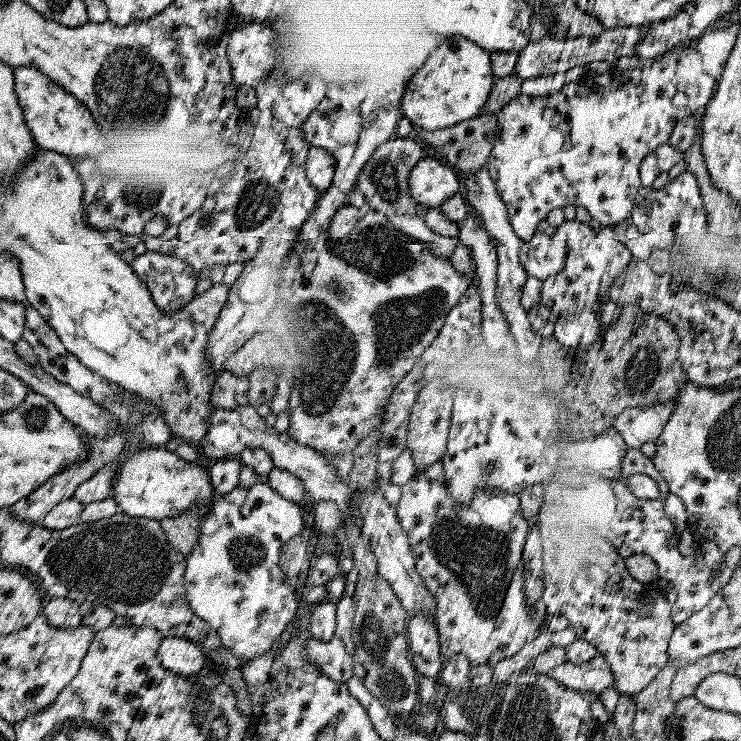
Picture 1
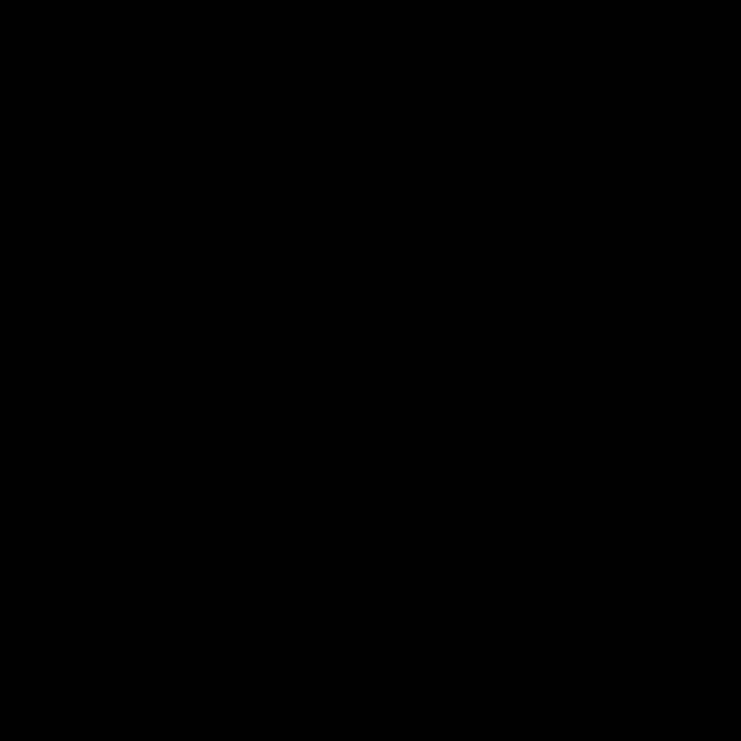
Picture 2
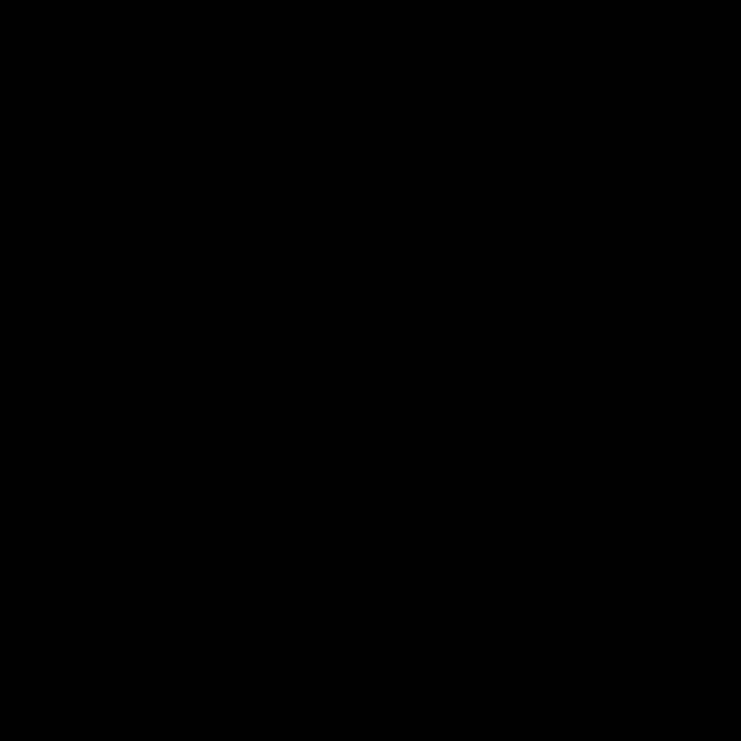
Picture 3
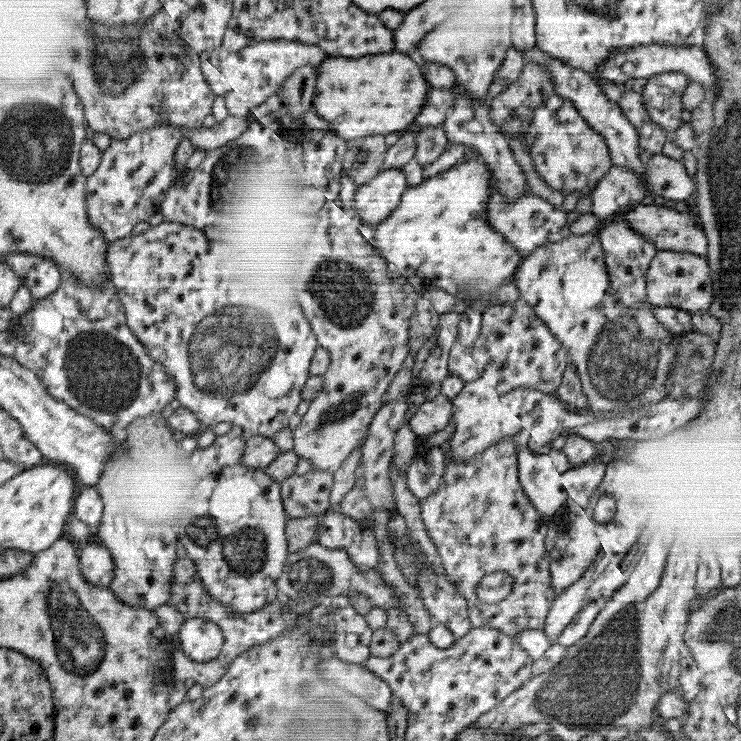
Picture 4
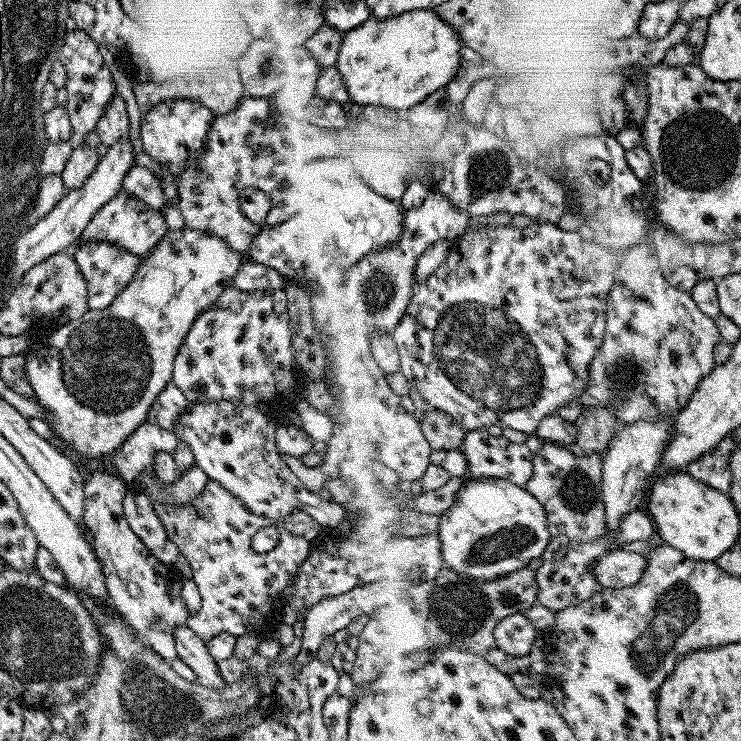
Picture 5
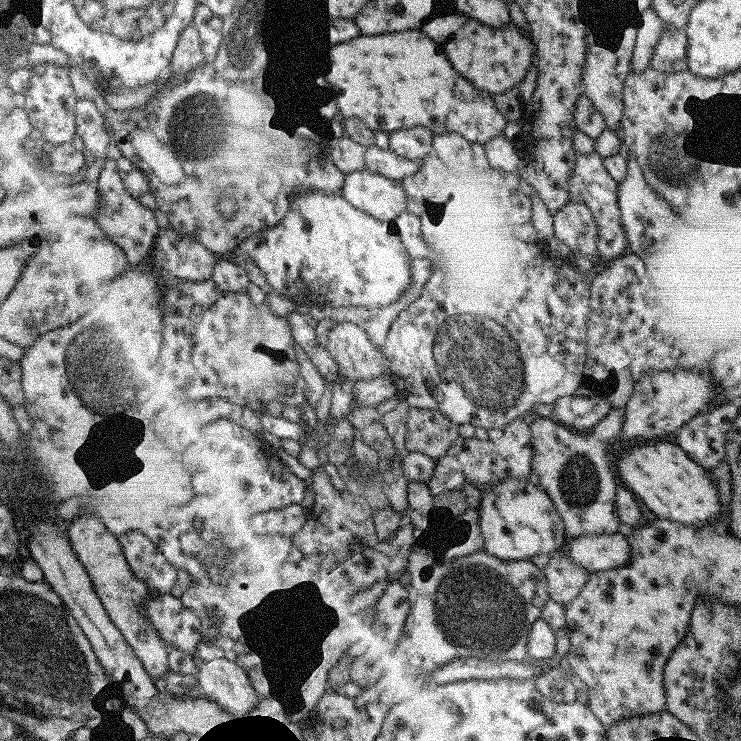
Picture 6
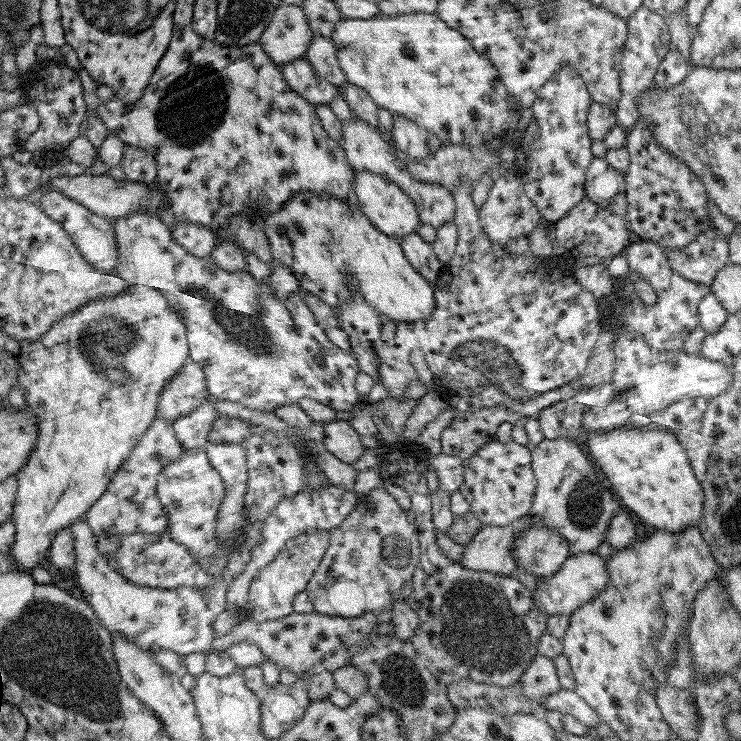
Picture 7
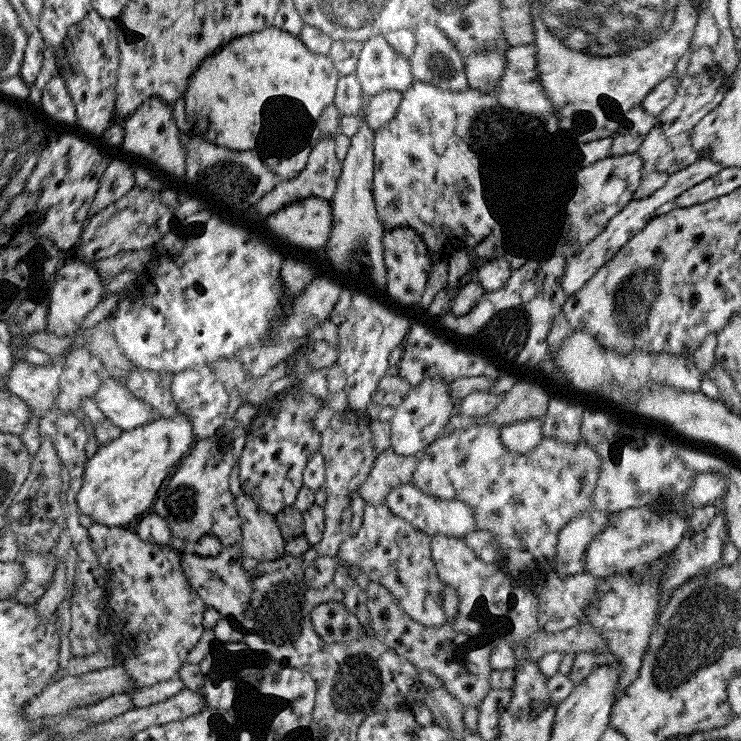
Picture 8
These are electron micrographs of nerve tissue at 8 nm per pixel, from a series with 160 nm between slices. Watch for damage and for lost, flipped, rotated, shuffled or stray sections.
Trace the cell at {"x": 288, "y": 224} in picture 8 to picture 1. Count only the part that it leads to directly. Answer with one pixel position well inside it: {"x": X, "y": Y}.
{"x": 433, "y": 180}

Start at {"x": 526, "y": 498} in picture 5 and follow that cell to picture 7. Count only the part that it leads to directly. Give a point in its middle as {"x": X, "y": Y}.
{"x": 541, "y": 551}

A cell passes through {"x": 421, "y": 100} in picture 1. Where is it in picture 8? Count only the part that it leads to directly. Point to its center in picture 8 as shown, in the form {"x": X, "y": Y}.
{"x": 257, "y": 88}

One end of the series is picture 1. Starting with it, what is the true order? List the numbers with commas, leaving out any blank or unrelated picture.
1, 4, 5, 6, 7, 8

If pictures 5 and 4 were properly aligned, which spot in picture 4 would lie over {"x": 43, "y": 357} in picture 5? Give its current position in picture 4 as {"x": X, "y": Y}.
{"x": 686, "y": 346}

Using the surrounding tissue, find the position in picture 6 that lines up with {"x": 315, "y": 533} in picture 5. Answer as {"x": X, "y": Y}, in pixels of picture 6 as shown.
{"x": 301, "y": 524}

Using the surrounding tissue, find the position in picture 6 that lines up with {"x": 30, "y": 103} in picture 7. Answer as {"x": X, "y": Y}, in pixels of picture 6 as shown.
{"x": 23, "y": 104}

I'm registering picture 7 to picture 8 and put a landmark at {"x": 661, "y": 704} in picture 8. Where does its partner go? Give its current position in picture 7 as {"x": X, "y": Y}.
{"x": 107, "y": 726}

